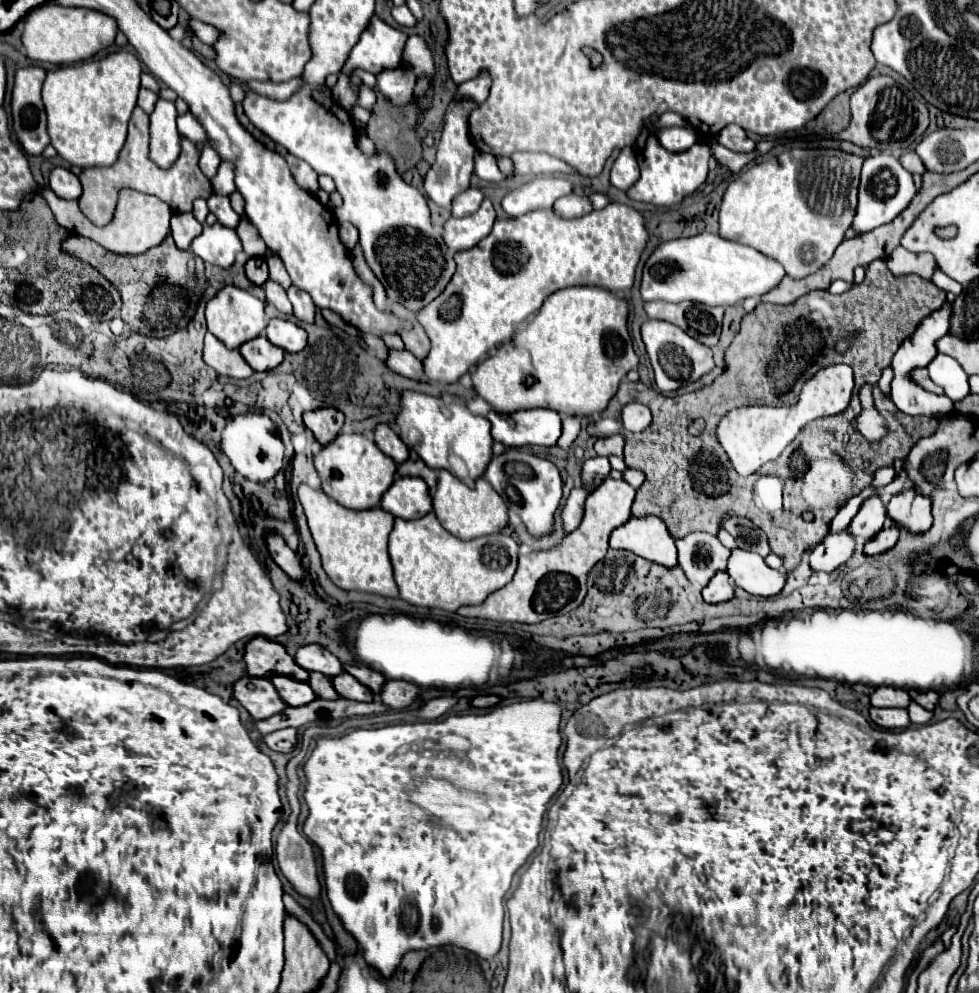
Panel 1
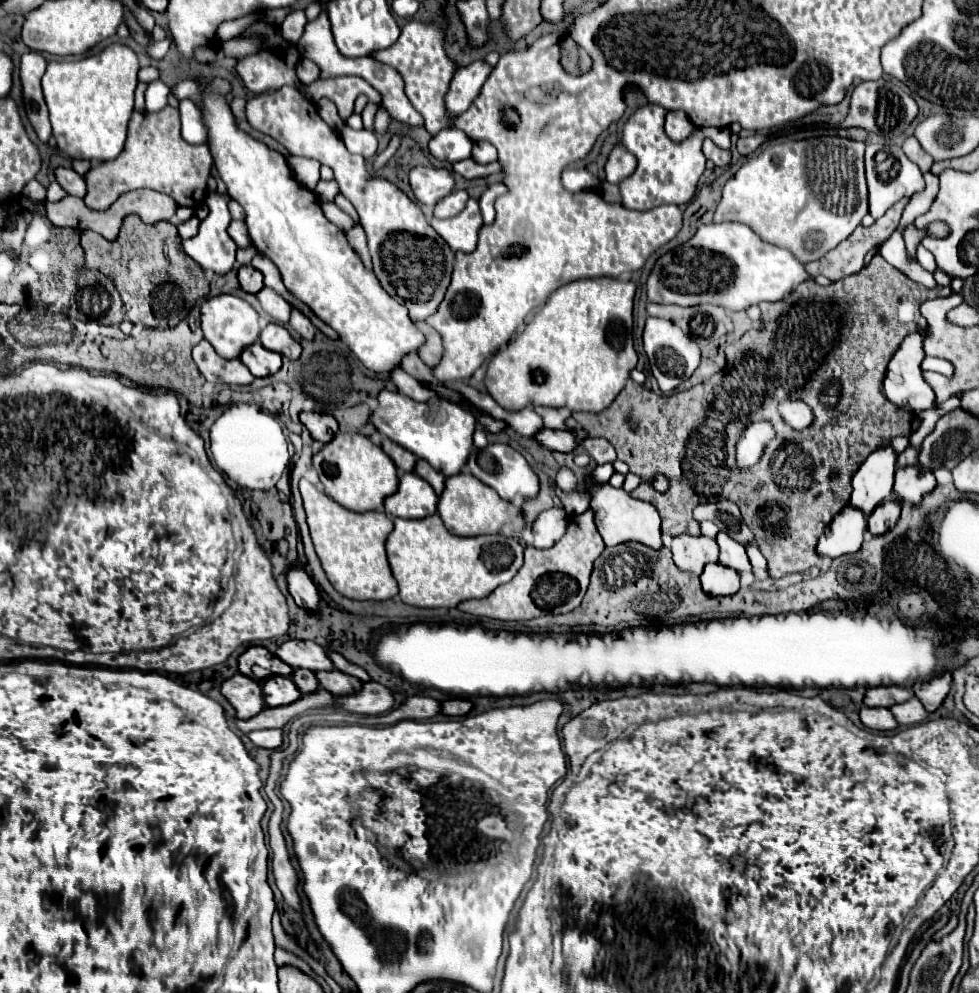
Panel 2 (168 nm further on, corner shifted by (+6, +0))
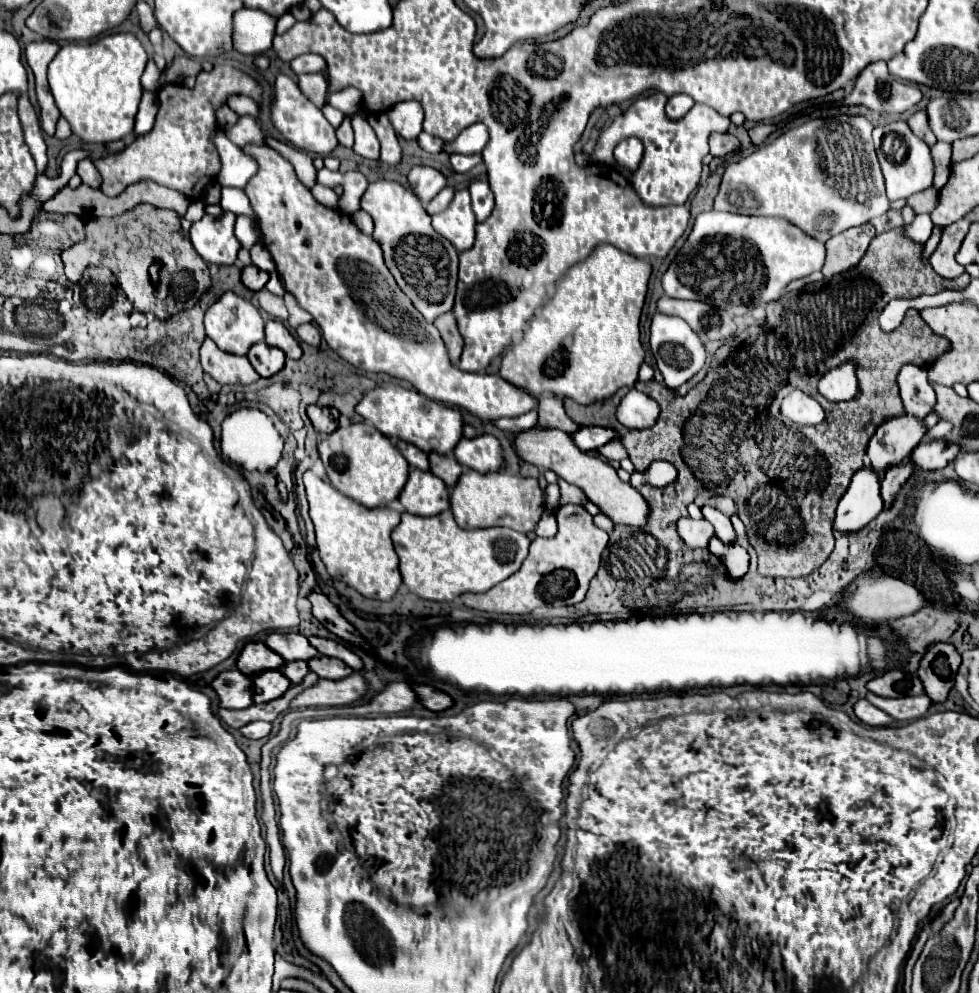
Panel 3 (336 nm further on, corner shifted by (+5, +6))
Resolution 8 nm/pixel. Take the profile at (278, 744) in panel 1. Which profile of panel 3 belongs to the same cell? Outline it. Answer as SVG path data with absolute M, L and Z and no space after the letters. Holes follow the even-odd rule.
M252 722L252 724L246 724L240 728L240 732L246 736L246 738L266 738L272 730L272 724L268 722Z

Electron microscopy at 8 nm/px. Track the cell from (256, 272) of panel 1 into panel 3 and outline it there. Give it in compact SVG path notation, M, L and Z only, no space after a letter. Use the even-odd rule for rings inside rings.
M250 264L250 266L244 266L242 268L242 284L246 288L258 292L258 290L262 290L266 286L266 282L268 282L268 272L260 270L258 266Z

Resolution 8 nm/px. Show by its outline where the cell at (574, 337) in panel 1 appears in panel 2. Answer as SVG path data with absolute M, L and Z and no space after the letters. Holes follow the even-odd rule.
M609 276L573 280L557 288L517 340L489 362L485 386L491 398L511 412L529 404L543 406L543 400L585 404L585 410L583 406L563 406L577 412L603 412L637 366L631 336L635 290L633 280L623 282Z

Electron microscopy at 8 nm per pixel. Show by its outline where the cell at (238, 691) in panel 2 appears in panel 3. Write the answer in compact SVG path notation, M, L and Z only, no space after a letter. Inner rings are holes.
M228 670L214 678L212 688L220 696L222 708L248 708L252 700L252 678L244 676L240 670Z

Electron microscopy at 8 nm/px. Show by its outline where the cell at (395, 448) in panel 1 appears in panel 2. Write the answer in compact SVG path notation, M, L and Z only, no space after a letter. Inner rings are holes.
M383 438L381 448L385 450L387 456L391 456L391 460L395 462L397 468L401 468L403 472L413 472L415 462L417 462L417 456L415 456L415 454L407 452L407 450L401 448L399 444L395 444L395 442L391 442L391 440L385 440L385 438Z

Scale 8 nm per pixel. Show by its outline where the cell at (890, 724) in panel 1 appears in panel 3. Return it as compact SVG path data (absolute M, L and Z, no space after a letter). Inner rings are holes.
M858 700L854 704L854 712L856 712L858 720L868 726L890 726L894 722L886 712L872 706L868 700Z

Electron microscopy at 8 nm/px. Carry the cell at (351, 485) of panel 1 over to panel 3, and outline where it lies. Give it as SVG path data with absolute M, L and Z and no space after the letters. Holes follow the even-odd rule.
M366 422L338 428L318 442L318 452L332 486L368 508L386 506L396 500L408 480L408 462L384 434Z

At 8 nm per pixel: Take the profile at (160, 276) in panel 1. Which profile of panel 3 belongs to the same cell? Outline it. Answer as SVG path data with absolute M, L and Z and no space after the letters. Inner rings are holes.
M138 204L132 210L114 218L92 218L86 222L86 240L62 252L66 278L78 282L88 266L106 266L118 278L124 294L142 314L150 312L166 320L182 310L192 308L200 296L210 288L208 264L192 250L188 236L180 228L180 218L172 210L160 210L148 204ZM152 262L160 264L160 278L154 284L148 268Z

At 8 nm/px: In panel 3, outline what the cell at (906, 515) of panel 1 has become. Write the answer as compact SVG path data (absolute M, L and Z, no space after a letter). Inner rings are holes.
M934 440L934 442L920 442L912 454L910 462L926 472L934 472L938 468L946 468L958 454L956 444L946 444L944 440Z

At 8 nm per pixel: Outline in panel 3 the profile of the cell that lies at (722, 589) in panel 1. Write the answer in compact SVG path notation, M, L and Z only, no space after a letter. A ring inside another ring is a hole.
M716 536L710 542L710 552L720 560L720 564L726 568L728 578L738 580L748 572L748 552L740 548L738 544L724 546Z

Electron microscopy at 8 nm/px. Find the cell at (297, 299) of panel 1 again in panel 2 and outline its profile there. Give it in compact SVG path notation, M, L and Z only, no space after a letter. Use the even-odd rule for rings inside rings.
M293 310L293 312L291 312L289 324L291 324L291 328L293 328L301 338L313 340L313 336L315 336L315 326L313 326L299 310Z

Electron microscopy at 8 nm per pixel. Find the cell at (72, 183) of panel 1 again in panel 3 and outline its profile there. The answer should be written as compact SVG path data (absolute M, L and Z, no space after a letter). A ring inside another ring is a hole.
M84 158L84 160L78 162L76 174L82 178L82 184L86 184L86 186L90 186L90 188L98 188L100 186L100 174L94 168L92 160L88 160L88 158Z

